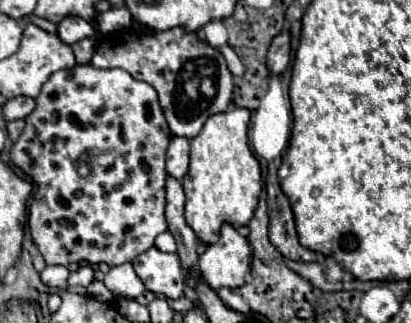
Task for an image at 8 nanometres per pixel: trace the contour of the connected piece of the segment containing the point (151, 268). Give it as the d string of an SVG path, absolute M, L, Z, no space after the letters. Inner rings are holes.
M155 246L137 256L133 260L133 268L139 280L145 284L147 290L155 292L157 296L167 298L181 298L185 276L181 272L181 262L177 254L159 252Z

